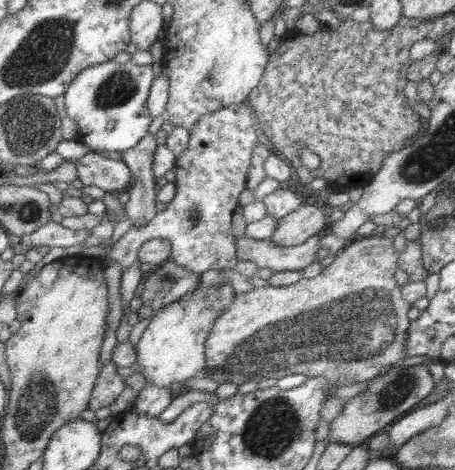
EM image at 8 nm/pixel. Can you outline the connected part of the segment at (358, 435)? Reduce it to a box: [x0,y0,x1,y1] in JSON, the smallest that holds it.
[325,363,434,446]

